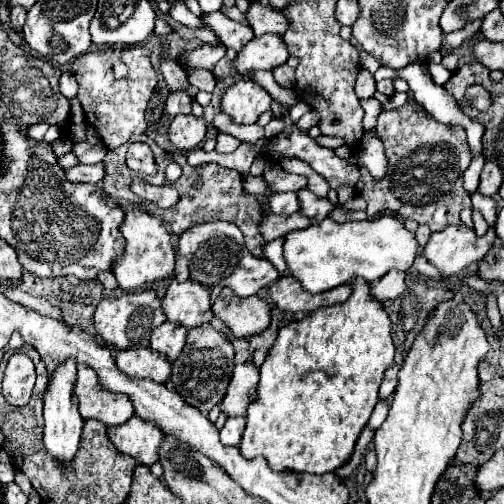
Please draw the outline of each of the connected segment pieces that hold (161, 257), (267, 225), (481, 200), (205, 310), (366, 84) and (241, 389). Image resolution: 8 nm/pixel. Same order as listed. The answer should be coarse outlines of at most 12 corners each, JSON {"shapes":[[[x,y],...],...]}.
{"shapes":[[[128,210],[126,252],[114,276],[122,290],[168,280],[176,250],[160,218]],[[266,212],[262,228],[266,242],[286,232],[308,228],[310,222],[300,212],[292,216],[276,216]],[[478,192],[471,195],[474,209],[490,209],[490,227],[495,225],[498,204]],[[172,280],[162,298],[168,322],[184,328],[212,320],[210,290]],[[360,70],[354,92],[368,98],[376,92],[374,76]],[[236,366],[220,402],[226,416],[246,416],[256,396],[256,366]]]}

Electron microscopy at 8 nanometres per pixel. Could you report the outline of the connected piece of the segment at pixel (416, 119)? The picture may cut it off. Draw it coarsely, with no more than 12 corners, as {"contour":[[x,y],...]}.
{"contour":[[418,104],[382,112],[388,172],[362,172],[366,214],[432,232],[470,208],[466,132]]}

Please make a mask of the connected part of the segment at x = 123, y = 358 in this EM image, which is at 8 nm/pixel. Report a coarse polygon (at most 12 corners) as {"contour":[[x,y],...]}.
{"contour":[[150,348],[118,352],[130,378],[166,382],[170,362]]}

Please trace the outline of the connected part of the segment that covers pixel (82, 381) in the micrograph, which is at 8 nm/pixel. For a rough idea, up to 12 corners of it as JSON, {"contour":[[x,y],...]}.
{"contour":[[78,366],[74,394],[84,420],[110,428],[132,416],[126,396],[104,392]]}

